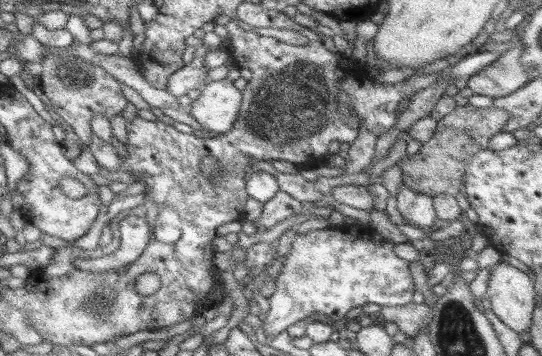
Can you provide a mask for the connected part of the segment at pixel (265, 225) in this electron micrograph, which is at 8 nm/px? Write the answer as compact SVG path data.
M278 191L268 202L264 203L264 209L262 215L258 220L254 220L253 223L258 231L263 231L274 227L278 222L290 218L299 212L304 210L302 202L292 197L284 191Z

